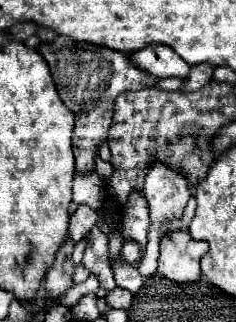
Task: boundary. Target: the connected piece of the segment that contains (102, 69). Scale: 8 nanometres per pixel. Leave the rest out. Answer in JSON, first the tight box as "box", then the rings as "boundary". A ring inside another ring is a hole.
{"box":[39,35,159,175],"boundary":[[[59,35],[51,43],[41,43],[39,53],[49,63],[61,101],[75,115],[75,131],[73,131],[75,175],[91,175],[95,173],[95,159],[99,157],[99,145],[107,137],[111,125],[113,105],[117,95],[129,89],[145,89],[157,85],[159,79],[145,73],[143,69],[137,69],[137,65],[129,65],[129,57],[125,53],[97,47],[93,43],[79,43],[63,35]]]}

